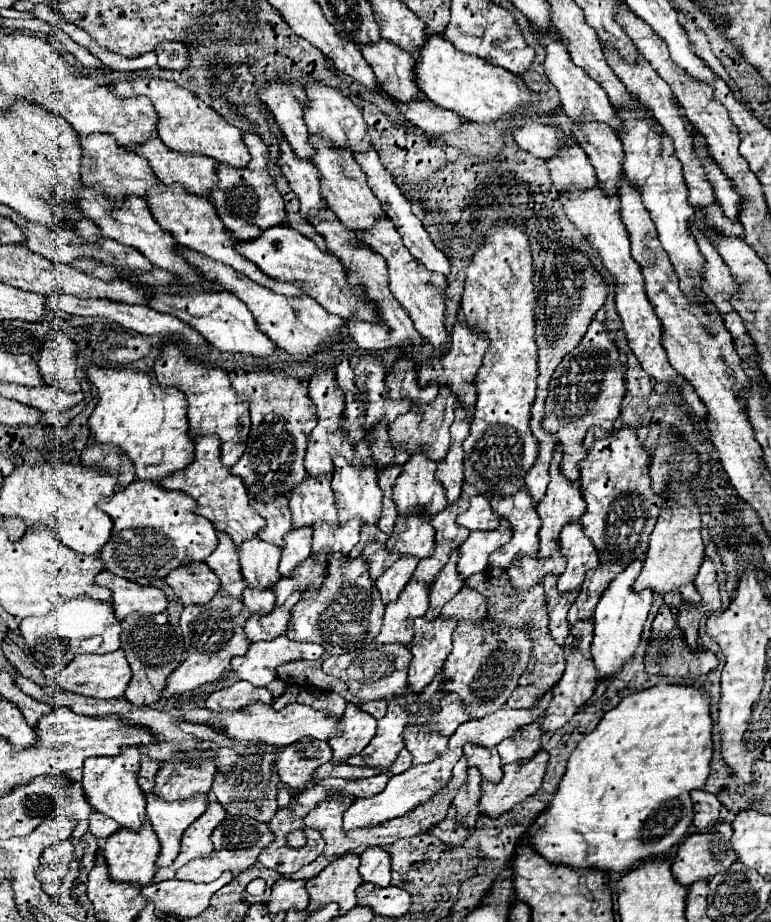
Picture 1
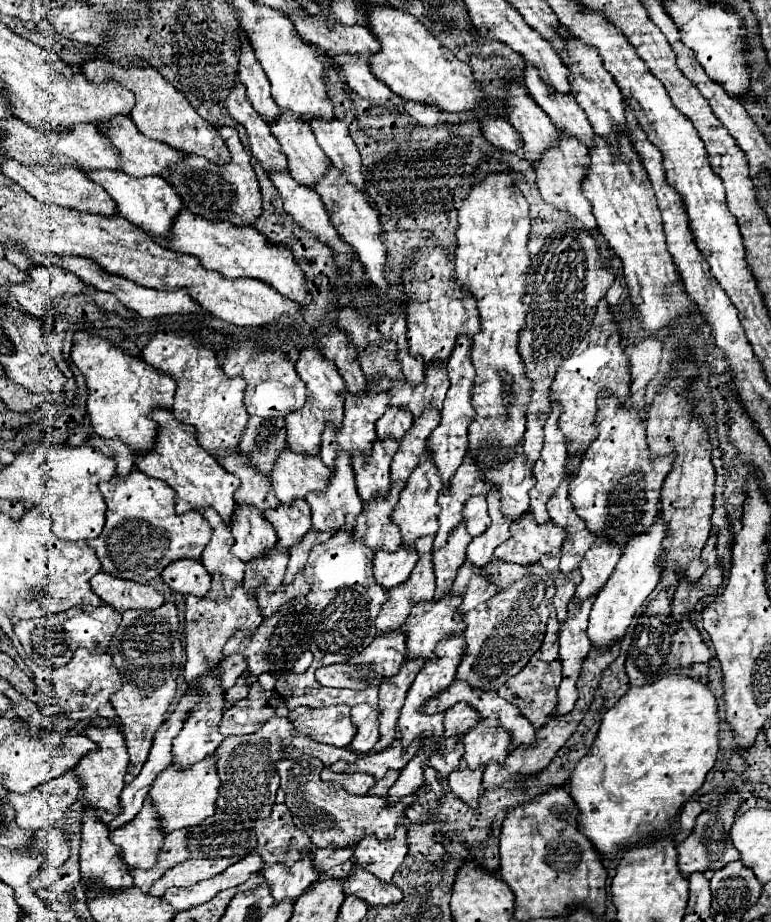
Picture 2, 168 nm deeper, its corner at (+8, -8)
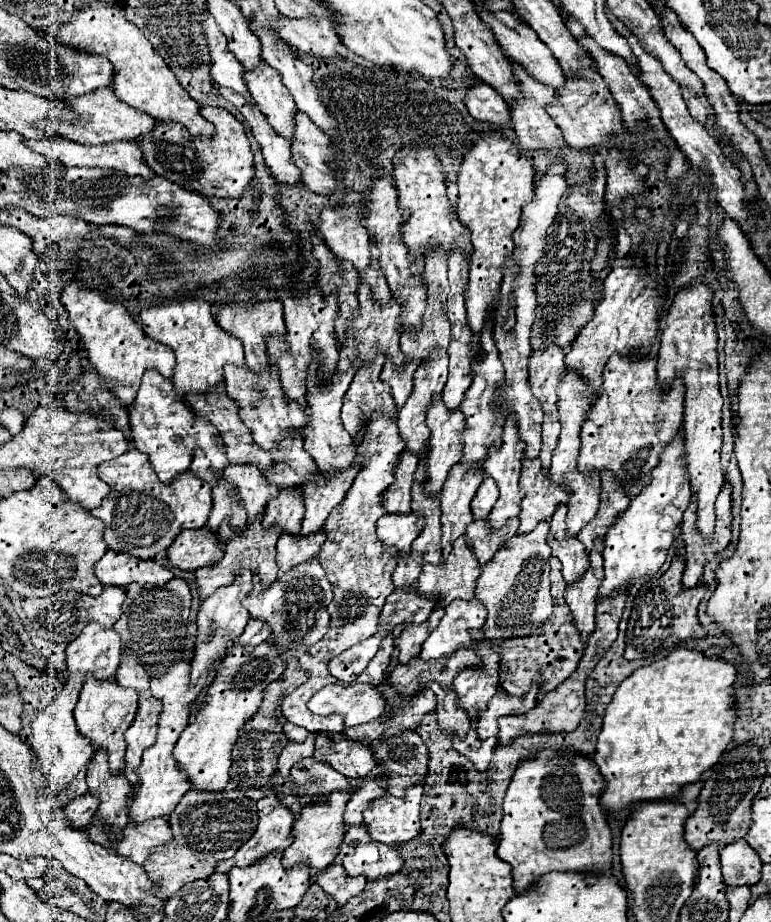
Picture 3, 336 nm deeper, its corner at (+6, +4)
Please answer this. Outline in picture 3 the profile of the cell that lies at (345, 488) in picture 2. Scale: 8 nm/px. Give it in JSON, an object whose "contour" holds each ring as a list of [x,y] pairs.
{"contour":[[[349,369],[349,371],[343,373],[343,375],[335,375],[335,377],[331,379],[331,389],[311,389],[311,397],[307,397],[309,409],[311,409],[311,413],[307,413],[307,415],[309,415],[311,433],[307,433],[305,449],[307,449],[307,453],[313,457],[313,461],[317,463],[319,473],[321,473],[325,479],[331,479],[331,477],[335,477],[337,473],[341,473],[341,471],[345,471],[347,467],[351,467],[353,461],[355,461],[355,457],[357,457],[353,439],[351,439],[351,435],[343,429],[343,423],[341,423],[341,419],[339,419],[341,399],[343,399],[343,395],[345,395],[345,391],[349,389],[353,375],[355,375],[355,369]]]}

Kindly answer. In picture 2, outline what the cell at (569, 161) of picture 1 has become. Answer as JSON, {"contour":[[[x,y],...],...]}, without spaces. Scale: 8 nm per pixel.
{"contour":[[[509,83],[509,91],[505,95],[505,107],[509,123],[521,133],[525,141],[525,159],[529,163],[535,163],[541,153],[555,145],[559,139],[555,137],[555,125],[549,121],[545,111],[529,97],[527,89],[523,85]]]}

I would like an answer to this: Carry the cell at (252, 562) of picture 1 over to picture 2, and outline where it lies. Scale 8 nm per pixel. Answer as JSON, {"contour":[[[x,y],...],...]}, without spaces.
{"contour":[[[239,505],[233,511],[231,531],[235,537],[233,555],[241,557],[243,561],[251,561],[253,557],[265,553],[277,543],[277,533],[273,533],[273,525],[265,519],[263,513],[257,513],[253,505]]]}

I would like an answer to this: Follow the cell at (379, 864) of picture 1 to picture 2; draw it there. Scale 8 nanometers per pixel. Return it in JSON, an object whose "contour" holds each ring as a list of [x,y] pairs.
{"contour":[[[401,817],[401,825],[397,825],[395,837],[377,839],[373,835],[365,835],[355,847],[355,863],[365,867],[381,881],[391,881],[393,873],[403,863],[407,851],[409,851],[407,827],[405,827],[405,817]]]}

